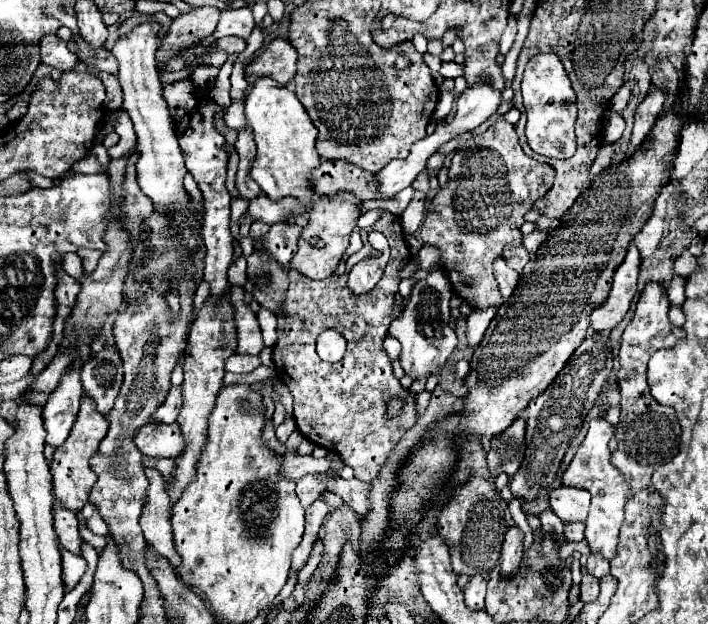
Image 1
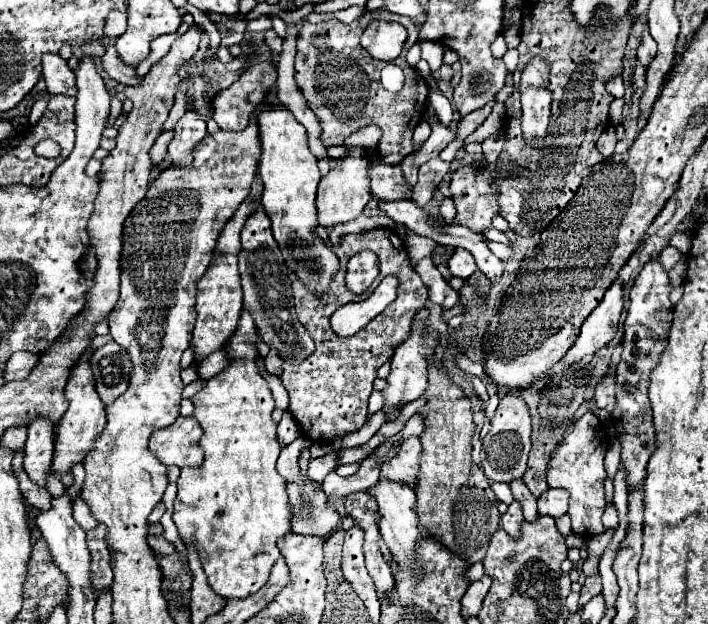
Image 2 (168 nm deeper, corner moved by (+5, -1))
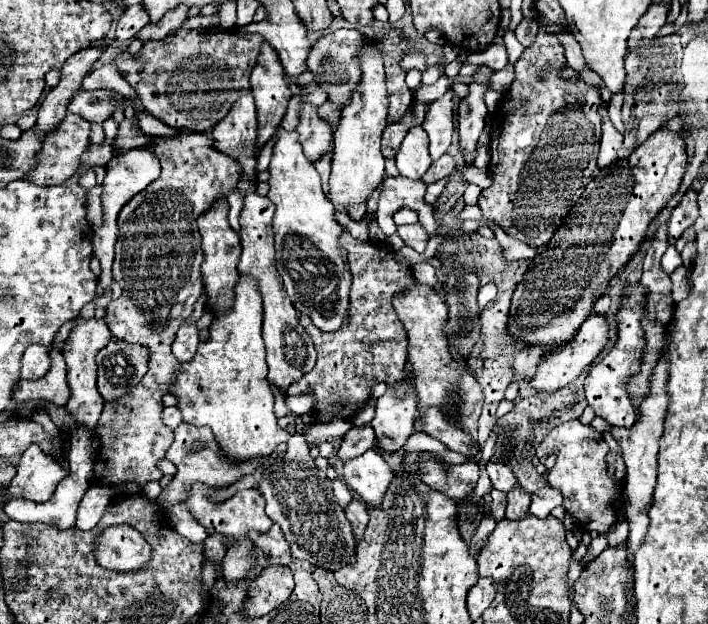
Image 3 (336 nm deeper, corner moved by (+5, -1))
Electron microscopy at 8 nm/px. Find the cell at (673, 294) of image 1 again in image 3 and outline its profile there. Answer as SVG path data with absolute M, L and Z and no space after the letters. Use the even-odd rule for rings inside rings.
M669 245L665 255L663 255L663 261L661 261L663 271L665 273L673 273L679 265L681 265L681 255L679 255L675 245Z

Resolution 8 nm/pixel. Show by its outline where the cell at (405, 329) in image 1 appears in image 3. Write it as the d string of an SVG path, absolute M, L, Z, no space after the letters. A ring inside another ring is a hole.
M399 383L387 385L387 393L377 399L375 407L375 419L371 421L371 427L377 435L377 445L381 451L397 453L405 447L407 439L413 433L413 421L417 419L417 393L411 383L409 393L403 399L397 399L393 395L393 389Z

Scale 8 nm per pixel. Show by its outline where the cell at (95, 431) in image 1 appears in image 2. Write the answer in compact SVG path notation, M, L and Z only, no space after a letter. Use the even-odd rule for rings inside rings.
M87 347L85 355L77 363L77 367L73 367L69 383L65 387L65 397L69 401L69 409L65 411L65 415L61 417L61 421L57 425L55 455L53 455L53 475L57 475L59 479L63 475L69 475L73 465L77 465L85 459L85 455L93 449L97 435L101 435L101 431L105 429L105 405L101 403L101 399L95 391L95 381L93 381L91 369L89 369L89 357L91 357L91 347Z

